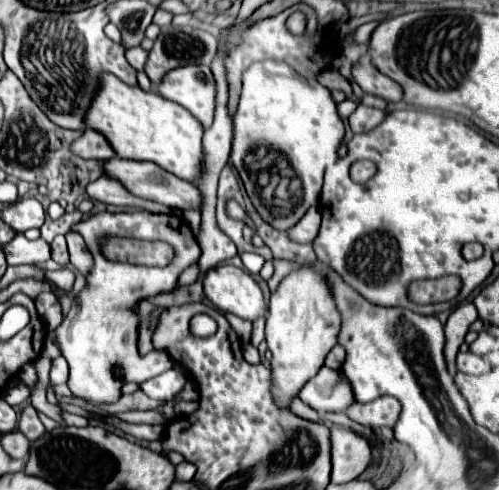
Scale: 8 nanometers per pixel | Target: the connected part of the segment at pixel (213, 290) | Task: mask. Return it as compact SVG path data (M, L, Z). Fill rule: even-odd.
M234 265L208 269L204 275L204 293L220 311L250 323L268 315L268 303L260 285Z

